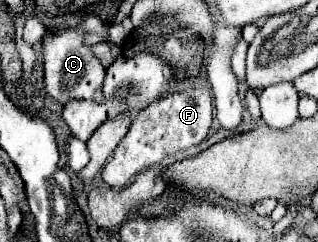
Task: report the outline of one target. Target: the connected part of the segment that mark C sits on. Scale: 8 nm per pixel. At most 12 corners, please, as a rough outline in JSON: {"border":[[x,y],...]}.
{"border":[[78,29],[42,41],[44,89],[60,103],[92,99],[104,67]]}

